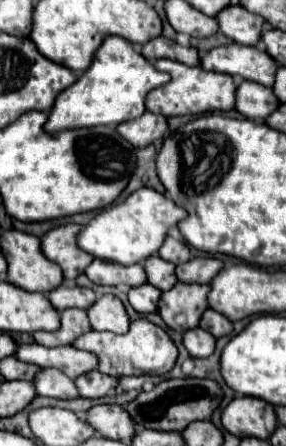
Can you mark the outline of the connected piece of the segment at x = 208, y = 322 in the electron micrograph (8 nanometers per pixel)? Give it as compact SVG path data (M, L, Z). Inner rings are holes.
M207 309L203 313L203 319L201 319L199 327L203 327L205 331L209 331L215 337L223 337L223 335L231 335L233 333L233 323L227 317L223 317L221 313L213 311L213 309Z

